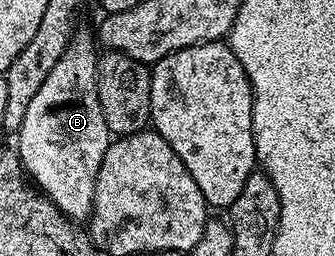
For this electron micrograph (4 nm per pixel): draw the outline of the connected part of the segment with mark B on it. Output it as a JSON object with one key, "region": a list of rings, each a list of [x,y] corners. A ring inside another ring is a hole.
{"region":[[[83,30],[76,31],[61,58],[57,58],[57,66],[49,70],[49,78],[45,78],[33,102],[29,102],[17,133],[23,171],[72,222],[83,222],[90,217],[97,170],[101,170],[101,158],[105,158],[105,150],[113,139],[98,102],[95,48],[97,40],[92,33],[90,36]]]}

